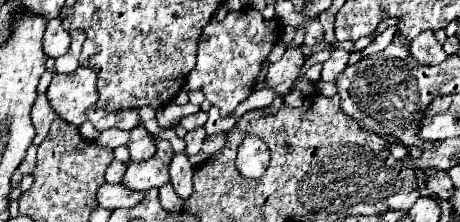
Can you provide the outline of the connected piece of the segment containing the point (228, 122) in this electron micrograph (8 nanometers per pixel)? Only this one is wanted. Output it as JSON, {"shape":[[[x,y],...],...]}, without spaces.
{"shape":[[[211,107],[209,109],[209,119],[205,123],[205,129],[207,129],[209,135],[211,133],[225,133],[225,131],[229,131],[235,125],[235,121],[237,121],[237,115],[235,113],[229,115],[229,117],[221,117],[219,115],[219,109]]]}

